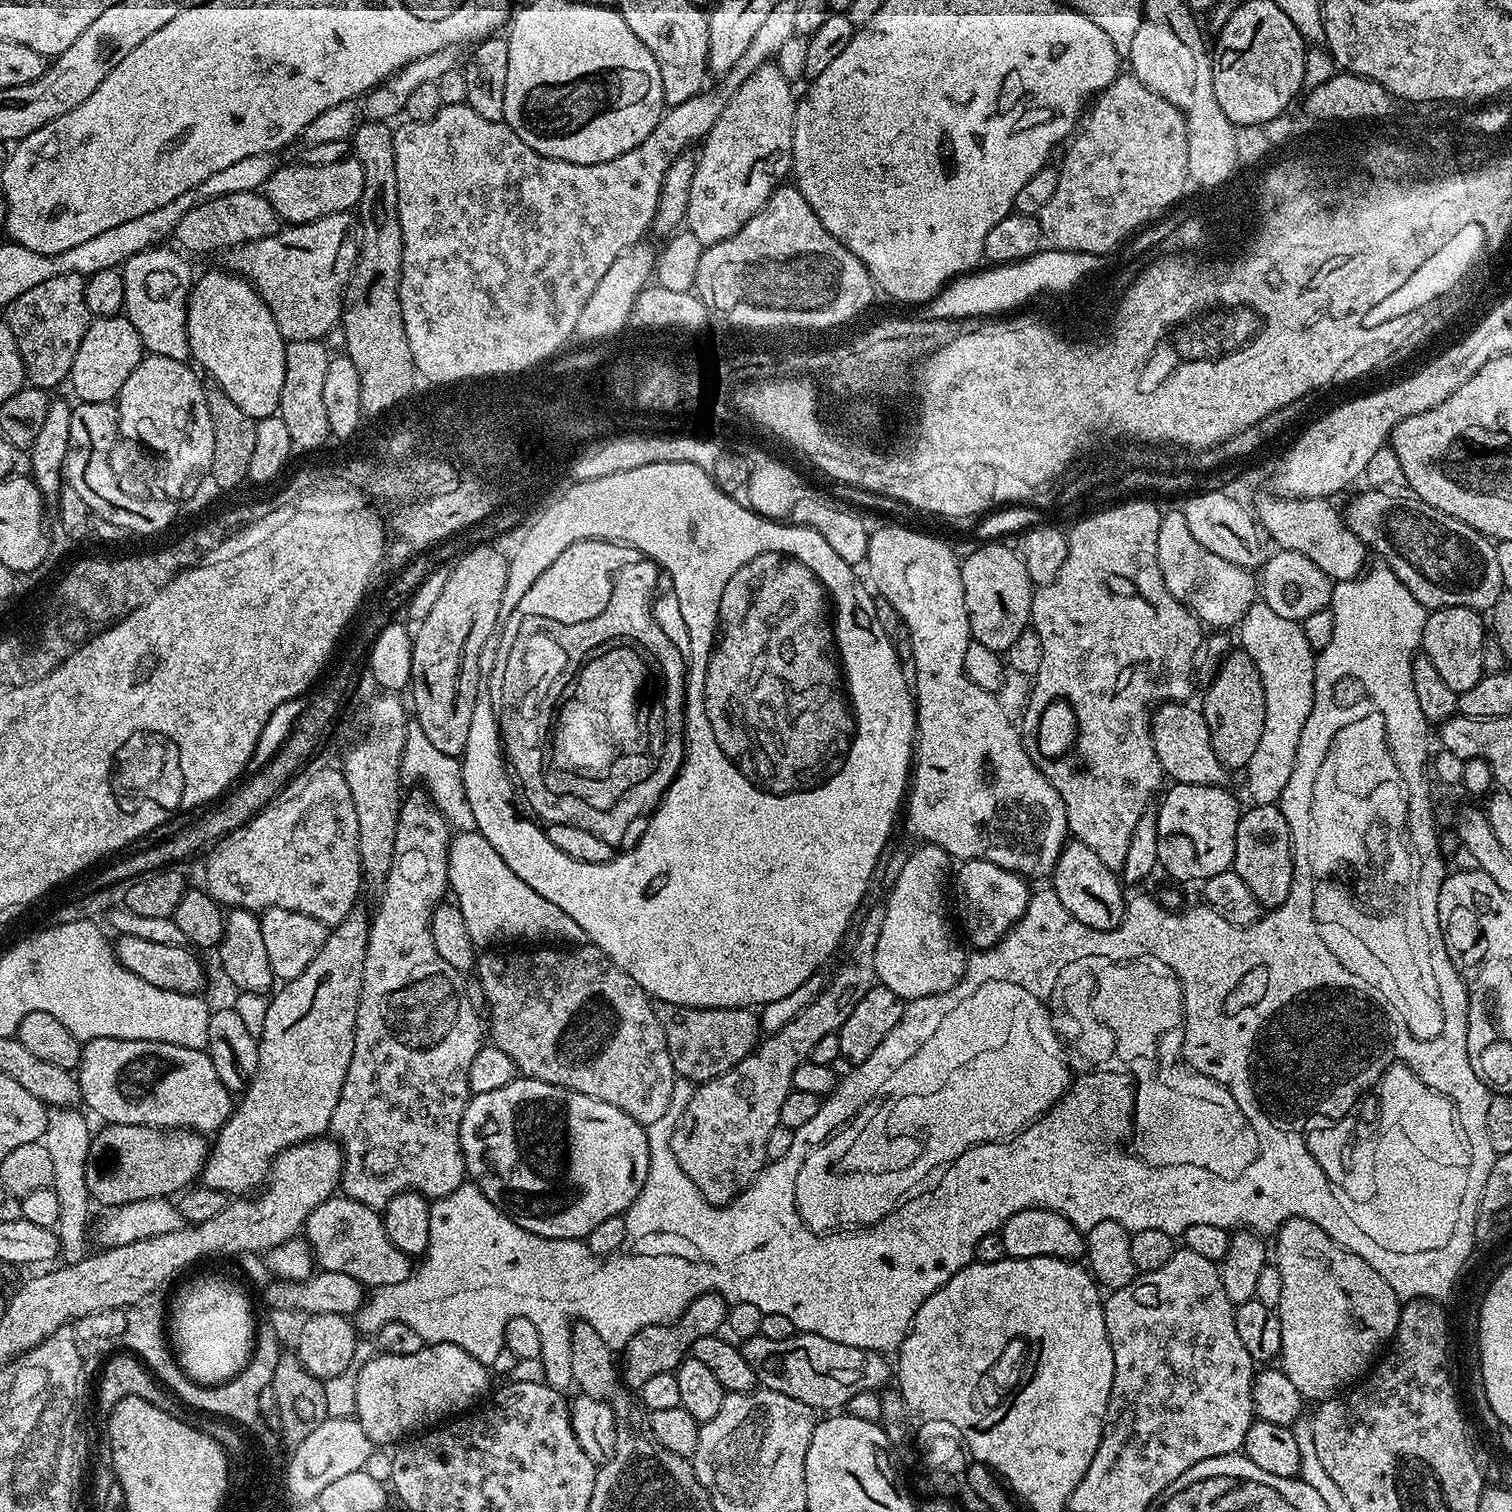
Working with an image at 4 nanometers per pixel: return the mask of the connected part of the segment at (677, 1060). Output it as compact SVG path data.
M672 998L657 999L654 1007L658 1026L662 1026L666 1034L670 1062L677 1077L691 1080L696 1086L708 1080L717 1080L738 1066L738 1062L750 1055L762 1039L760 1017L751 1008L701 1008L695 1004L678 1006Z

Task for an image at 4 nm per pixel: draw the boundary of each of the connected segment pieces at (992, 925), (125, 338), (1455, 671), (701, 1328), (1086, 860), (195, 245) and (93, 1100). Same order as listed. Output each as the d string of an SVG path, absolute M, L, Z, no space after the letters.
M966 860L955 869L954 872L954 916L959 927L964 927L963 935L968 935L967 943L973 949L993 948L1004 935L1014 927L1017 922L1024 917L1024 912L1028 908L1030 899L1029 881L1025 877L1019 876L1016 872L1002 870L994 866L994 862L985 860Z
M127 315L101 316L93 319L86 330L86 338L74 354L70 385L76 391L76 400L82 404L90 402L113 403L122 390L126 378L130 378L134 366L145 356L144 343L138 338L138 330L128 321Z
M1450 606L1429 611L1426 626L1422 630L1422 652L1438 670L1439 677L1450 690L1457 694L1470 690L1474 682L1486 675L1482 666L1484 641L1486 639L1486 620L1474 608Z
M707 1292L699 1295L678 1320L670 1324L646 1326L638 1330L622 1352L620 1369L623 1383L629 1389L638 1390L647 1379L654 1378L657 1374L673 1373L681 1361L687 1357L694 1342L700 1338L717 1335L722 1330L720 1328L724 1322L727 1323L729 1314L730 1306L724 1297L716 1292Z
M1072 838L1065 843L1052 871L1050 883L1050 891L1058 894L1058 902L1062 902L1062 906L1070 910L1070 914L1074 914L1078 922L1082 922L1082 926L1105 932L1114 930L1124 921L1126 895L1124 896L1121 877L1081 840Z
M259 191L226 194L220 198L210 198L182 214L174 233L174 240L185 253L223 253L239 244L261 240L278 231L278 217L270 202Z
M94 1038L81 1047L78 1079L83 1107L101 1116L105 1125L137 1124L215 1134L234 1111L233 1093L222 1086L222 1078L218 1078L218 1070L214 1070L214 1062L203 1048Z

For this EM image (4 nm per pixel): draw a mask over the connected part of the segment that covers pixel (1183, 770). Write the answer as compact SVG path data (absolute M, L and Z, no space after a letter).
M1165 701L1151 713L1152 745L1159 760L1161 771L1173 783L1188 785L1223 785L1228 770L1218 762L1217 755L1210 746L1209 727L1203 713L1190 704L1179 701Z

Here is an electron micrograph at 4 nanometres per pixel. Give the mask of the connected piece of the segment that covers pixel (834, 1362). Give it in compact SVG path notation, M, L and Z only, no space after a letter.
M801 1332L782 1342L761 1335L751 1336L739 1345L739 1350L742 1358L750 1362L759 1387L786 1394L786 1398L798 1398L798 1402L806 1402L806 1406L814 1410L843 1409L854 1394L887 1389L894 1376L893 1365L889 1361L887 1364L881 1353L858 1346L842 1346L842 1342L830 1342L830 1338L809 1332Z

